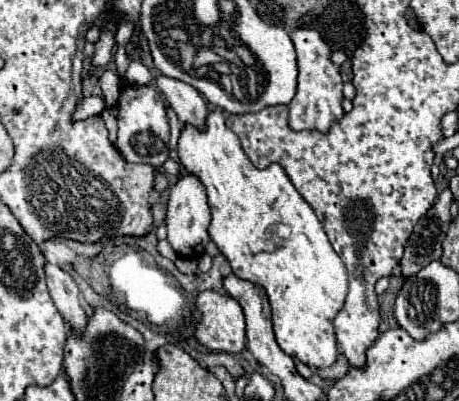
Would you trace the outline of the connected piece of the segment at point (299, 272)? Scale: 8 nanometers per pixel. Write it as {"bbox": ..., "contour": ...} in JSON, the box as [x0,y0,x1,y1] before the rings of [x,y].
{"bbox":[155,75,347,367],"contour":[[[159,75],[155,83],[157,89],[163,93],[163,97],[167,99],[167,103],[171,105],[171,109],[181,119],[181,123],[187,123],[183,125],[179,135],[177,145],[179,163],[187,173],[193,173],[207,191],[207,201],[213,215],[211,225],[207,229],[211,241],[227,257],[235,277],[261,285],[267,291],[273,311],[273,331],[279,347],[287,355],[299,359],[309,367],[333,365],[339,355],[333,331],[333,317],[341,309],[347,295],[347,269],[339,259],[339,255],[333,251],[315,211],[297,193],[297,189],[293,187],[285,169],[279,163],[271,163],[267,169],[261,171],[249,161],[249,157],[241,149],[239,137],[225,125],[225,113],[223,111],[207,113],[207,101],[201,97],[197,89],[165,75]]]}

